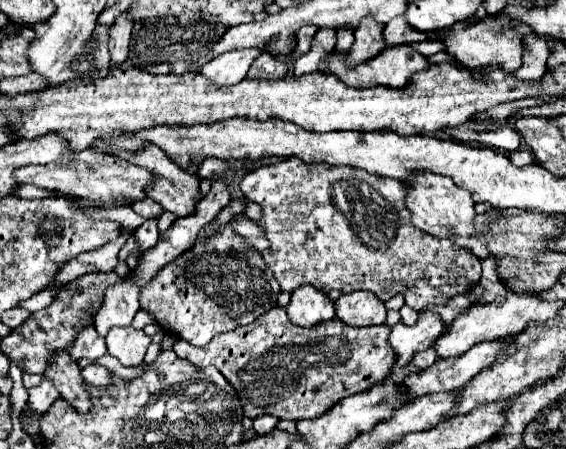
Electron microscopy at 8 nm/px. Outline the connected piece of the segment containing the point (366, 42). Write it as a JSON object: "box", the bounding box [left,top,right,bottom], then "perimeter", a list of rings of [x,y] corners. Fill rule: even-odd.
{"box":[345,18,385,66],"perimeter":[[[365,18],[365,22],[361,22],[361,26],[355,30],[355,42],[345,54],[345,64],[357,66],[381,54],[385,50],[381,30],[383,30],[383,24],[377,24],[371,18]]]}

